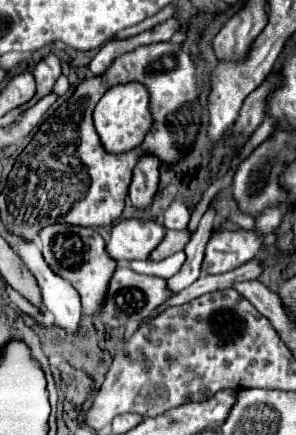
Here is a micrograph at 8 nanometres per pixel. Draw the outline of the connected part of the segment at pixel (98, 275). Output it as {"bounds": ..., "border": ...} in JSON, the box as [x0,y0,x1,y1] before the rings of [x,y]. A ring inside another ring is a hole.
{"bounds":[38,223,116,315],"border":[[[70,223],[46,225],[38,233],[38,237],[42,241],[42,255],[46,263],[54,269],[54,273],[66,277],[78,289],[82,297],[82,305],[90,315],[98,313],[106,295],[106,285],[116,269],[116,261],[108,257],[108,253],[104,251],[104,239],[88,227],[78,227]]]}

